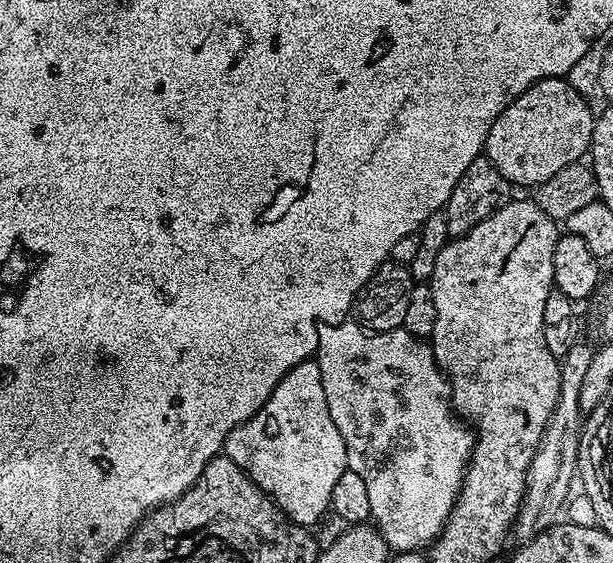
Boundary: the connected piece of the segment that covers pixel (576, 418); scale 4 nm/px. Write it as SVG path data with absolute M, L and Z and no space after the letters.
M579 343L576 347L572 347L572 351L568 351L566 357L561 358L560 399L548 419L542 442L539 443L536 455L530 464L530 476L526 479L526 494L522 500L522 508L518 510L516 533L519 533L522 539L529 539L555 524L559 520L558 512L560 514L563 512L571 496L570 484L573 481L575 484L580 460L578 438L584 424L584 414L578 402L580 387L584 384L584 375L588 371L588 366L592 364L594 350L593 344Z

